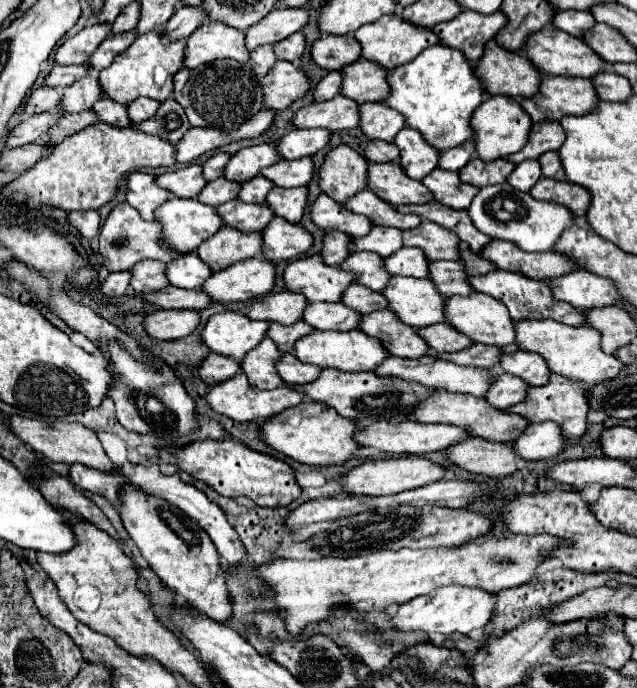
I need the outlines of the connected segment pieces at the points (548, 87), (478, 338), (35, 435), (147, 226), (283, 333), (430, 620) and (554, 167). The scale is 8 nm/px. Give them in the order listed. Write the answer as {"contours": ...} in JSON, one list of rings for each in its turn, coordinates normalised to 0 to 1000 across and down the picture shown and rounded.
{"contours":[[[[854,112],[848,132],[819,147],[835,176],[882,173],[889,167],[923,167],[942,150],[929,115],[917,112]]],[[[744,426],[735,432],[703,432],[700,435],[700,458],[703,469],[735,487],[744,499],[760,499],[760,501],[779,501],[779,504],[794,504],[810,499],[810,478],[807,478],[807,464],[797,455],[797,446],[785,435],[772,435],[757,426]]],[[[6,603],[9,609],[9,621],[16,621],[16,626],[31,635],[50,656],[63,656],[72,667],[78,670],[91,670],[91,673],[129,673],[138,679],[151,679],[157,685],[170,685],[179,679],[179,673],[170,667],[166,656],[160,653],[154,635],[148,626],[138,626],[138,621],[126,618],[126,615],[97,615],[97,612],[63,612],[63,609],[44,609],[44,606],[28,606],[28,603]]],[[[188,295],[176,304],[166,324],[157,336],[157,371],[160,385],[166,385],[170,394],[204,394],[214,382],[239,374],[251,376],[257,382],[279,376],[283,368],[264,365],[254,350],[254,327],[248,321],[226,321],[223,313],[201,295]]],[[[471,467],[471,469],[462,469],[462,472],[443,472],[443,469],[424,469],[424,478],[421,478],[421,490],[436,499],[443,504],[443,510],[455,513],[458,504],[465,501],[468,493],[474,493],[477,487],[490,484],[493,475],[484,472],[480,467]]],[[[700,850],[628,879],[625,891],[615,897],[615,908],[634,917],[669,917],[669,920],[694,920],[694,923],[706,923],[719,917],[735,923],[741,914],[760,914],[772,900],[776,885],[779,885],[779,862],[747,856],[747,853],[741,856],[725,850]]],[[[860,219],[860,222],[854,222],[845,234],[851,237],[854,257],[867,257],[867,260],[885,263],[889,251],[885,251],[885,243],[882,243],[882,237],[879,237],[879,225],[876,225],[876,219]]]]}

